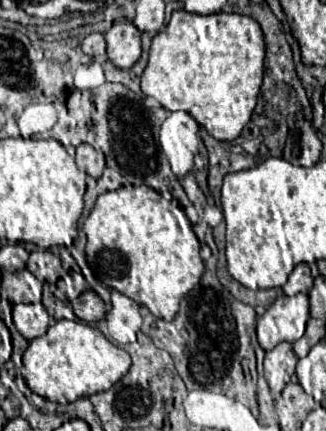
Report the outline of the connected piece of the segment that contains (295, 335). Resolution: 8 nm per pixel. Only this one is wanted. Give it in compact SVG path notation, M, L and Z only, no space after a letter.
M298 293L294 297L278 297L266 313L258 319L258 343L264 351L272 351L278 343L294 343L304 335L306 323L310 319L308 295Z

